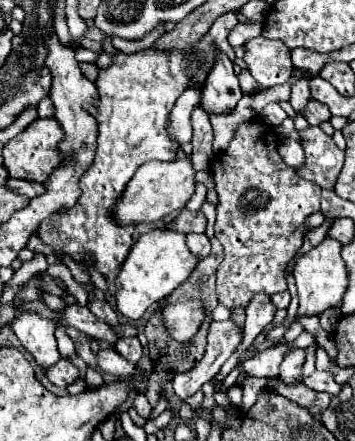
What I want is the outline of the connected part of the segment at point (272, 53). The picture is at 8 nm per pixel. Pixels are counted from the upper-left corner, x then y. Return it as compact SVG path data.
M256 37L244 43L244 63L262 87L286 83L292 73L290 49L284 43Z

